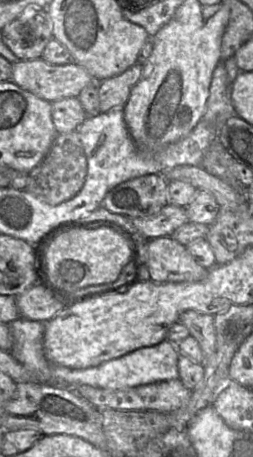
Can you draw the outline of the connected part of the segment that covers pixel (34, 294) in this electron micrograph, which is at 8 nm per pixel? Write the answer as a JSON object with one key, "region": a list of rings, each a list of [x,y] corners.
{"region":[[[39,283],[16,296],[16,303],[21,317],[41,322],[49,321],[65,308]]]}

